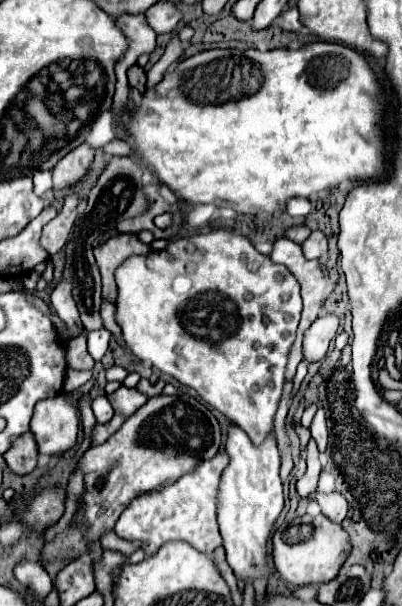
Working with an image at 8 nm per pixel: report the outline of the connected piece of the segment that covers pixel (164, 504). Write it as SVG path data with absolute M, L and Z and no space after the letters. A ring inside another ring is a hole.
M218 451L214 459L204 461L192 473L178 479L174 485L158 493L136 497L120 515L114 533L126 541L140 541L146 555L156 553L168 541L186 541L202 553L212 553L222 545L216 523L216 493L224 467L228 465L226 451Z

